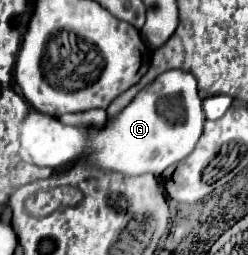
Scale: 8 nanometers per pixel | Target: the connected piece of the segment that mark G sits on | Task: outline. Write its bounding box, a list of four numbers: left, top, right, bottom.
[20,70,204,176]

